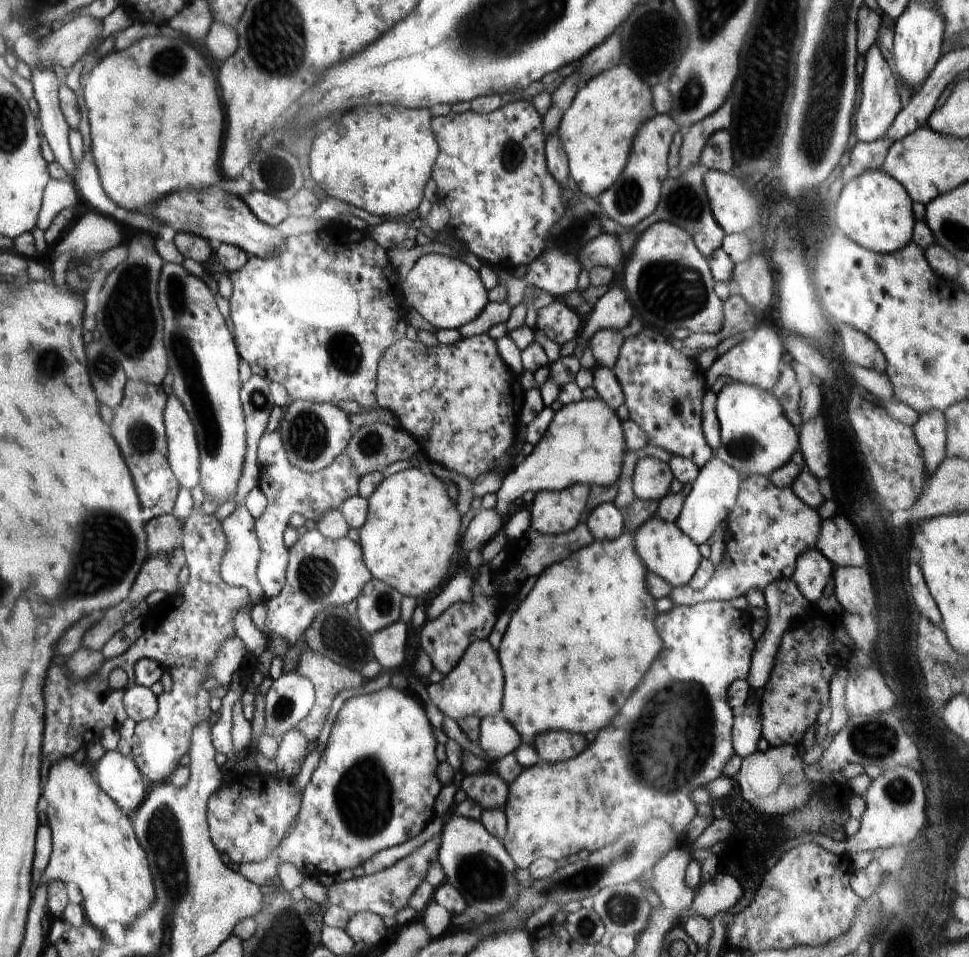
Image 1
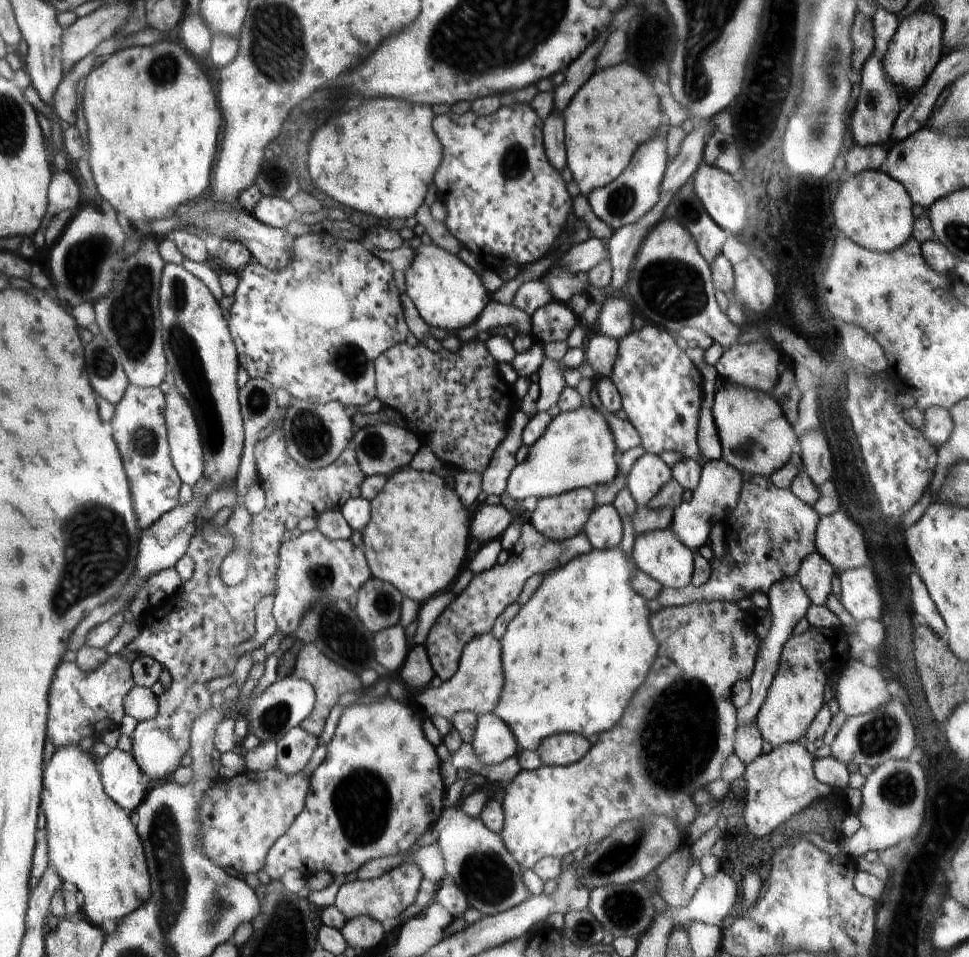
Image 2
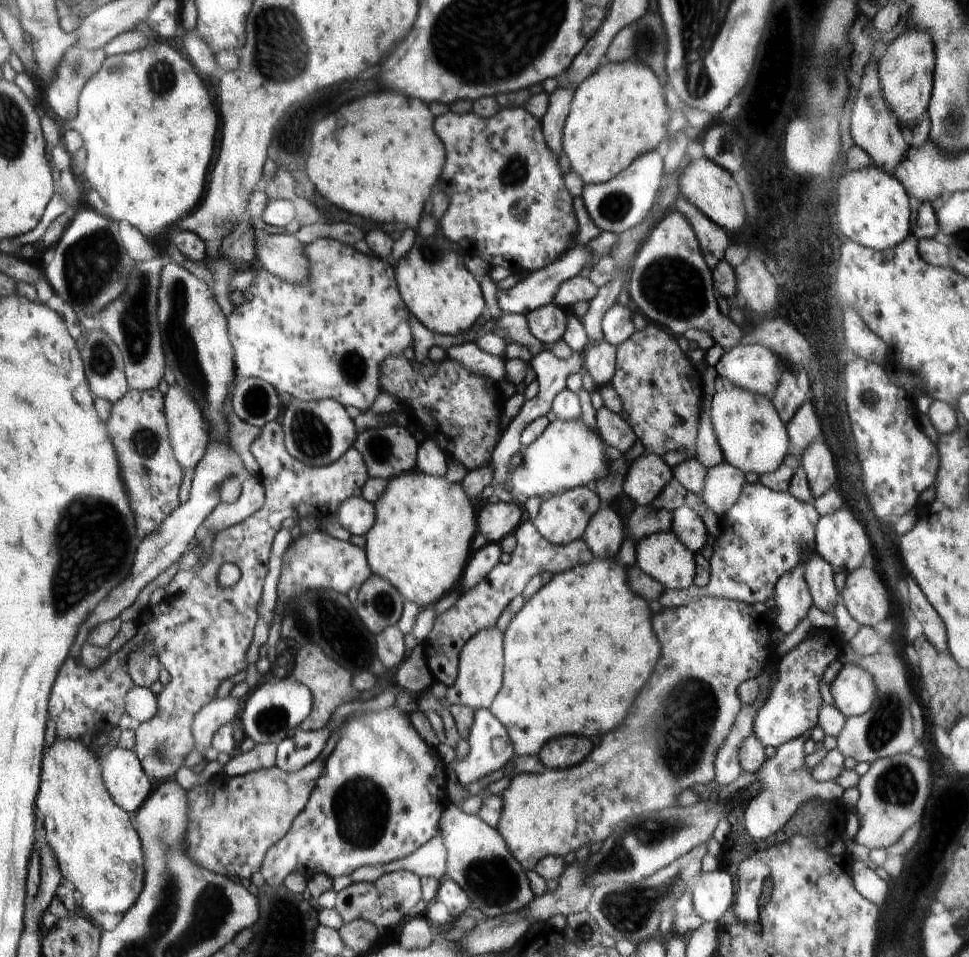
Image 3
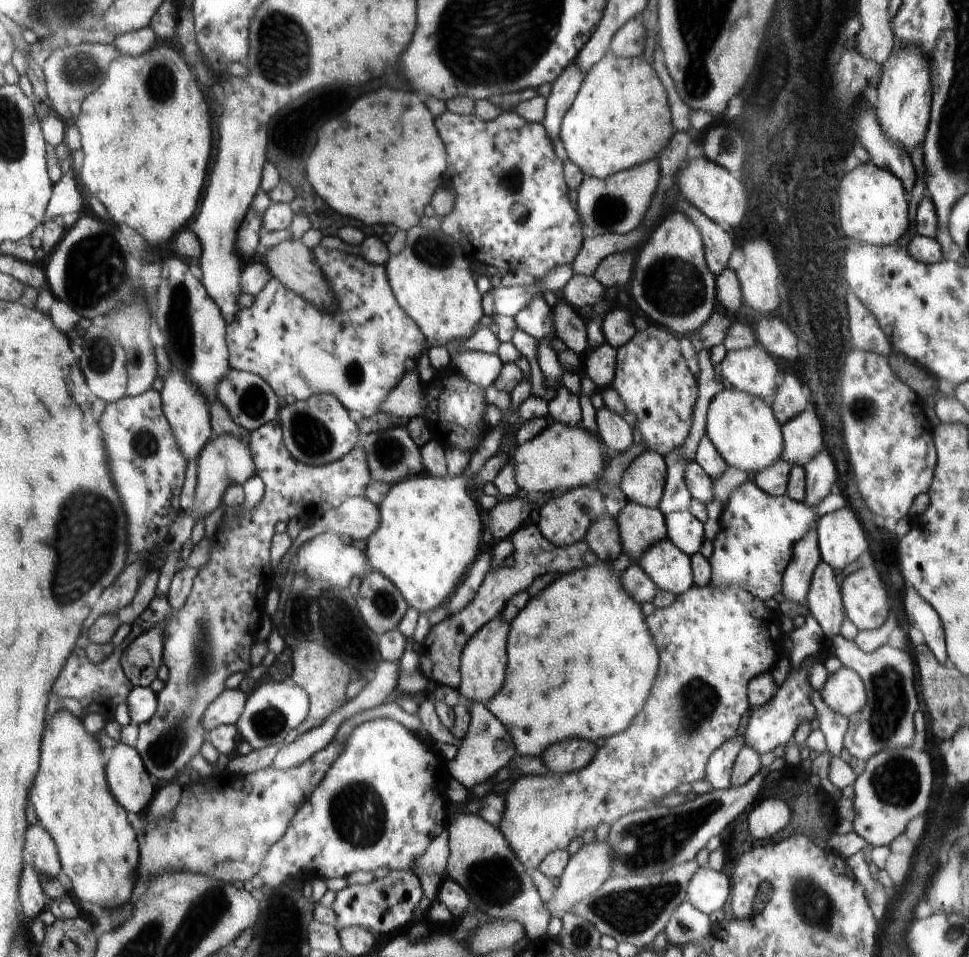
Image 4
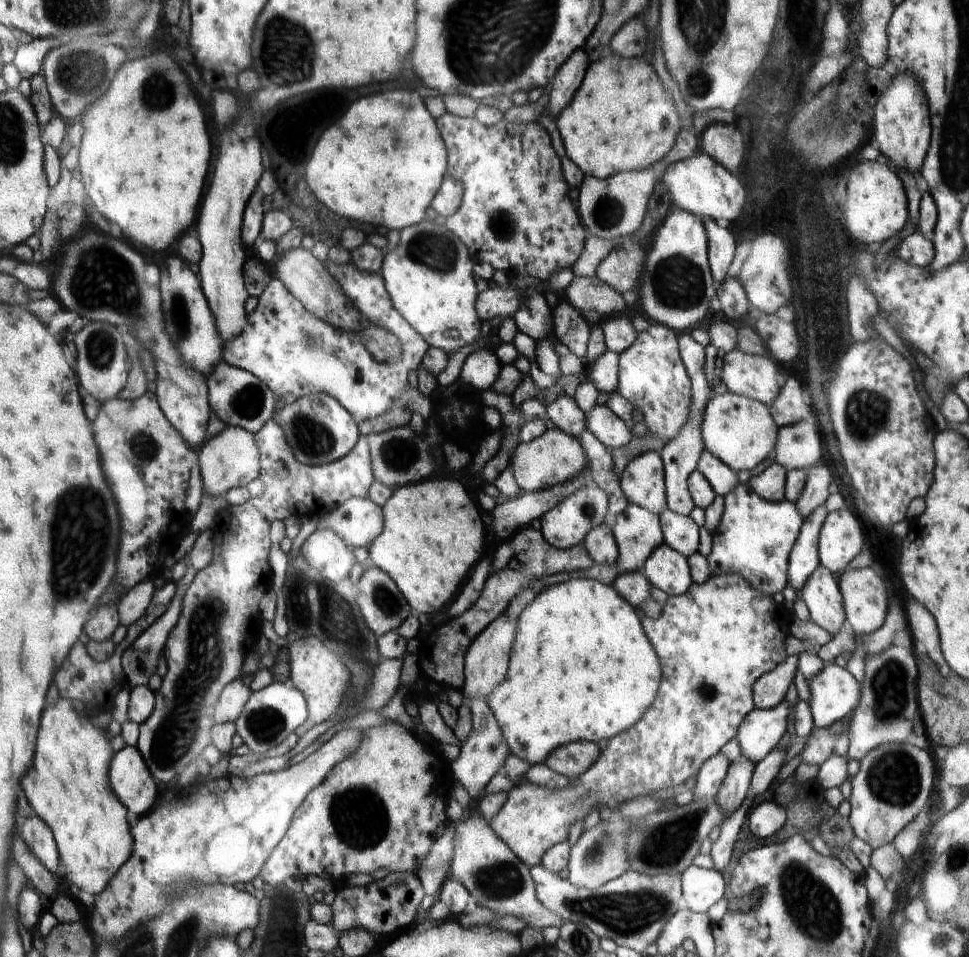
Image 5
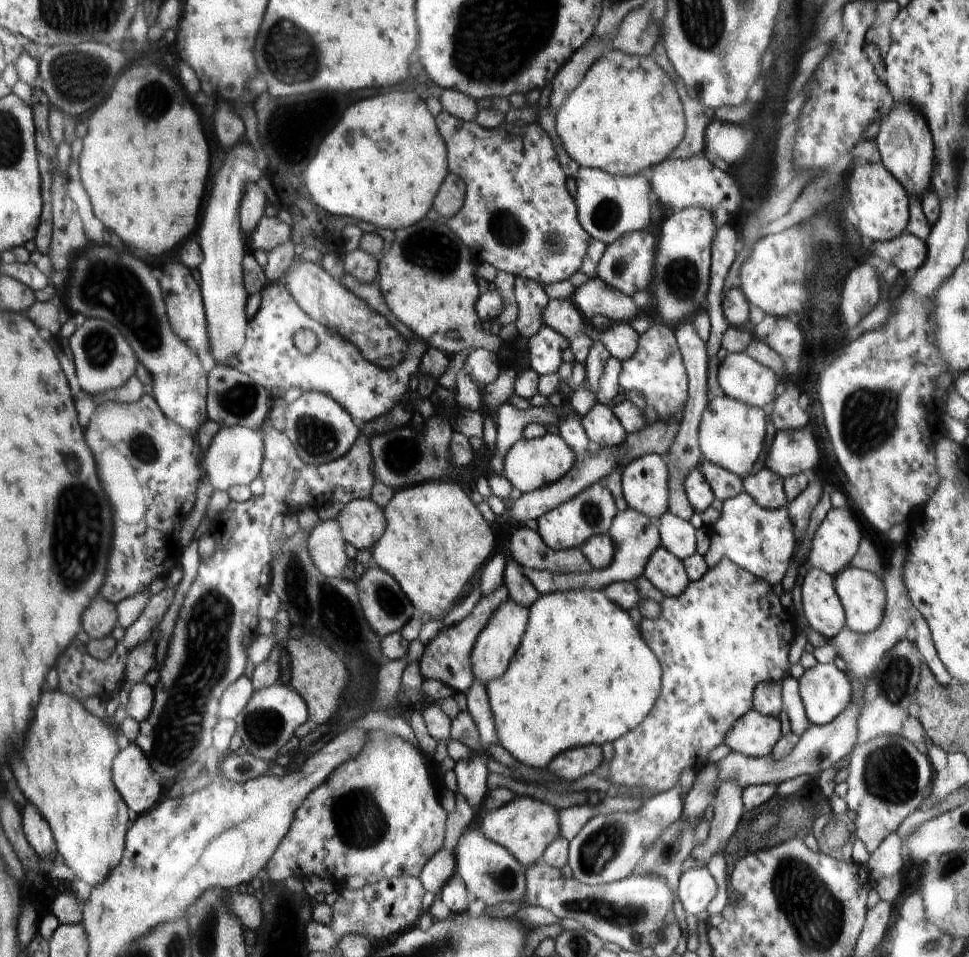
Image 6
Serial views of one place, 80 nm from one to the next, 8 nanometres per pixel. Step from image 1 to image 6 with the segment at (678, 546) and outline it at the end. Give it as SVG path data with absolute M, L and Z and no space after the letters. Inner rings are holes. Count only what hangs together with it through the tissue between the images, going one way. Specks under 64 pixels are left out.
M660 546L651 554L643 575L664 597L680 596L690 584L685 565L681 562Z

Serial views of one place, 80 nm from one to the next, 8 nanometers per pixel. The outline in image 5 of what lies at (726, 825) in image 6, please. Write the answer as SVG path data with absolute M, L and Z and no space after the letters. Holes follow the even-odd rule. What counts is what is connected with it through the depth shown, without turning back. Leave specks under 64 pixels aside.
M744 755L730 762L728 772L715 796L725 820L728 820L744 802L751 787L754 768L754 763Z

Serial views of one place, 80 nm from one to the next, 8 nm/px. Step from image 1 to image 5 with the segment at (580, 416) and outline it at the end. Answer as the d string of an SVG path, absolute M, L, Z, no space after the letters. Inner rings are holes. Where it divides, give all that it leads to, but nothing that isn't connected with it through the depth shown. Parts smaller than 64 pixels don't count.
M549 424L542 437L536 437L528 442L522 441L516 446L507 469L512 473L520 490L525 490L526 493L568 483L573 480L573 476L580 475L589 464L579 441L578 438Z

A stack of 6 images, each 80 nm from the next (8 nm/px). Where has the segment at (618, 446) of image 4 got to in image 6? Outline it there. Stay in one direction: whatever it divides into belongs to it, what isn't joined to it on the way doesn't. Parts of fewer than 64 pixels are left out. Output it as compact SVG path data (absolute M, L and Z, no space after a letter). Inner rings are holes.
M598 402L581 418L581 423L594 447L620 446L628 435L613 410Z

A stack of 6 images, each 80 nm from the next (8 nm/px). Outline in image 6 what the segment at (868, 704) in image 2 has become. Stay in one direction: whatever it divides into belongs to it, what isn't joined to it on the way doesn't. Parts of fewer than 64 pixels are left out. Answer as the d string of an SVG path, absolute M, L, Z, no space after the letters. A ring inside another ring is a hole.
M833 662L817 663L799 678L799 693L812 726L838 718L853 698L852 685Z

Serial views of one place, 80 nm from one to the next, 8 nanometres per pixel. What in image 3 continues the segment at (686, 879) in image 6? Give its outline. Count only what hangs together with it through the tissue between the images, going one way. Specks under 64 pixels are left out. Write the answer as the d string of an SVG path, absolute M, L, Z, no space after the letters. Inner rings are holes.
M722 868L705 873L700 872L691 889L693 909L703 918L703 922L719 925L720 918L732 906L732 900L734 900L735 887L730 875L722 871Z

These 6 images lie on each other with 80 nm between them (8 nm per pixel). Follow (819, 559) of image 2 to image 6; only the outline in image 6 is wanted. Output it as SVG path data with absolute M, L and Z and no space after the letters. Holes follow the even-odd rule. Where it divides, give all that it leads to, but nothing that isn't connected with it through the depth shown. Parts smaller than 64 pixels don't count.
M816 567L803 575L801 602L803 615L812 630L832 639L844 626L844 611L838 600L835 578Z

